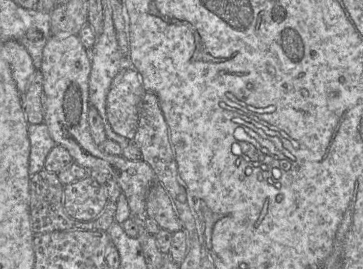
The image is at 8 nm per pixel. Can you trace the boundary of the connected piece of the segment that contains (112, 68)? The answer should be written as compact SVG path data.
M104 23L103 31L98 36L92 53L92 70L89 80L89 100L99 112L107 139L113 140L123 148L131 140L118 135L113 131L106 116L106 97L117 73L125 66L125 60L118 48L115 31Z

